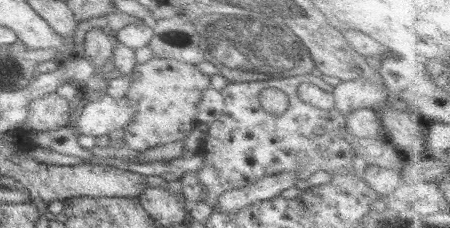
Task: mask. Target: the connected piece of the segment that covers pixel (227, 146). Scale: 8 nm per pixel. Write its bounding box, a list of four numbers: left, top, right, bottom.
[195,73,354,209]

